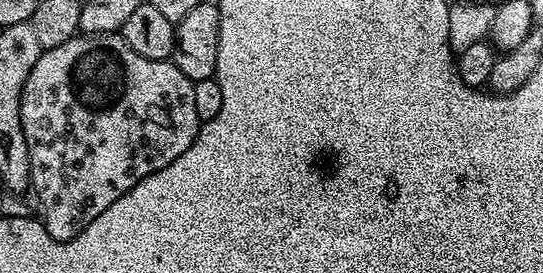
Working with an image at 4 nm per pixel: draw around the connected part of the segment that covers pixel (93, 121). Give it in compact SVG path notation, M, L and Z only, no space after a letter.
M116 32L77 36L66 40L66 44L58 44L58 48L43 51L38 64L30 68L30 76L26 76L21 100L22 132L26 136L26 148L30 152L30 176L32 177L30 190L31 193L36 193L36 202L40 205L39 221L43 222L46 232L50 232L50 236L59 242L65 242L81 234L91 222L98 220L98 216L102 216L102 212L106 212L106 208L110 208L110 204L114 204L114 200L118 200L118 196L126 196L126 192L130 192L134 184L166 168L166 164L178 160L178 156L182 156L182 152L190 148L202 125L198 112L194 112L194 83L176 67L175 62L146 60L146 56L138 56L138 52L134 52L134 48L127 46Z

